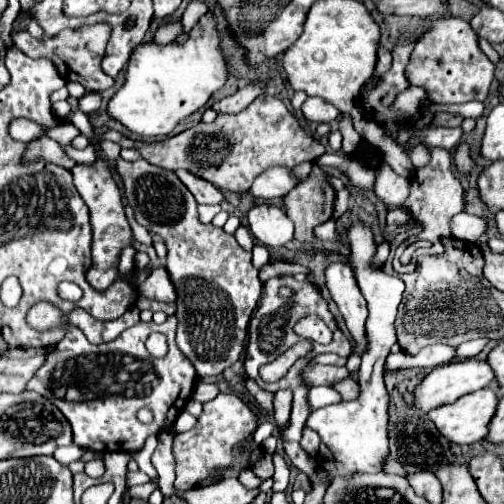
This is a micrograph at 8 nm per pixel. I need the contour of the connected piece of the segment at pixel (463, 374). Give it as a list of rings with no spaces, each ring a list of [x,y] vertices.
[[[462,360],[434,368],[414,388],[414,408],[428,412],[442,404],[456,402],[462,394],[470,394],[488,386],[494,380],[490,366],[484,360]]]

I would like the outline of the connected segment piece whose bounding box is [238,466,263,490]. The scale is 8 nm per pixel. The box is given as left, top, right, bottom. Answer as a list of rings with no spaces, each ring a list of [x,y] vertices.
[[[243,467],[240,472],[238,479],[240,482],[249,490],[258,488],[263,480],[260,480],[253,472],[250,467]]]

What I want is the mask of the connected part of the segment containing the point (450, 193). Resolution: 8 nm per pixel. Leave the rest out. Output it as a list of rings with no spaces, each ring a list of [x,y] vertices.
[[[430,148],[430,152],[432,152],[432,160],[424,168],[416,170],[416,176],[412,178],[412,194],[402,208],[410,212],[412,220],[418,220],[420,224],[424,224],[424,228],[428,228],[430,242],[436,244],[442,238],[452,236],[450,222],[456,214],[464,212],[464,200],[462,200],[462,184],[452,172],[450,152],[442,148]]]

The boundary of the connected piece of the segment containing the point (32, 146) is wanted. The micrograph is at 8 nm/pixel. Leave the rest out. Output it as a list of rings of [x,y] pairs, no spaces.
[[[40,138],[36,142],[30,142],[22,160],[24,160],[24,164],[46,160],[46,162],[58,164],[58,166],[68,168],[68,170],[76,164],[72,158],[68,158],[68,154],[52,138]]]

